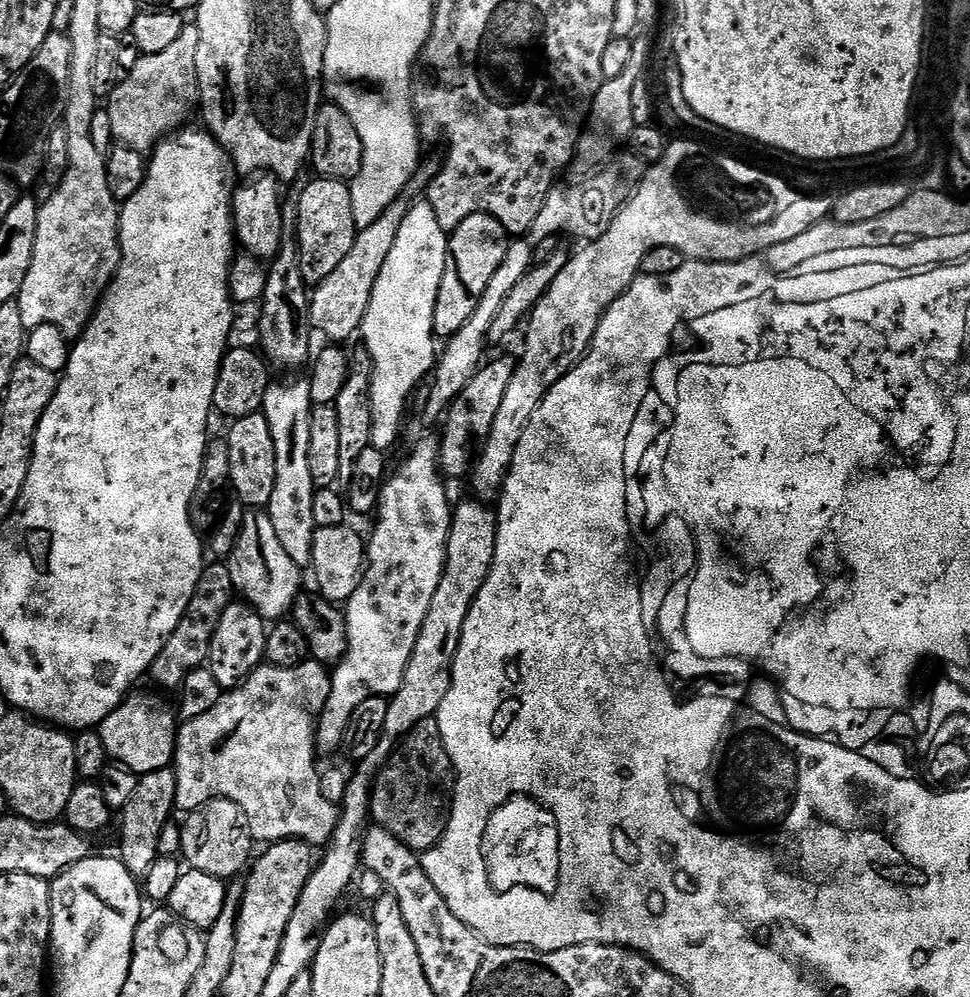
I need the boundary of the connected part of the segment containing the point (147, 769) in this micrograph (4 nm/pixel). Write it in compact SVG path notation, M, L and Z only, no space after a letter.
M131 695L111 712L98 730L105 751L117 762L126 765L136 775L156 773L169 767L176 759L178 723L170 709L156 696Z

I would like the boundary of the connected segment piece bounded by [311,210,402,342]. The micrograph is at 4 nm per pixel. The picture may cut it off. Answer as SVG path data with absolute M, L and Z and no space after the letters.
M396 210L381 216L380 220L369 228L363 229L357 235L356 242L350 254L336 266L325 280L320 289L311 293L312 320L316 324L317 332L328 336L329 341L344 342L352 335L359 333L364 326L364 319L372 305L372 295L376 289L378 278L390 258L390 250L396 245L396 235L400 233L402 216Z

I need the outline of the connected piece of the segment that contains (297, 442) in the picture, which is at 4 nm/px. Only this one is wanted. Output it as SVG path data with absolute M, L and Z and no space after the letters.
M307 379L289 384L273 383L264 399L263 414L270 422L276 442L278 482L268 507L268 515L280 537L285 539L286 554L301 566L313 563L313 542L316 538L316 494L318 485L311 462L314 401L312 385Z

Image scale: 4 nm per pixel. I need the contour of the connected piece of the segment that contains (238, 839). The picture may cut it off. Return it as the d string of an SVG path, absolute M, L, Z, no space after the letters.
M211 800L203 808L191 813L183 821L180 842L183 858L188 859L187 867L194 872L210 874L225 882L231 881L244 867L249 867L252 856L254 829L248 815L232 800Z

